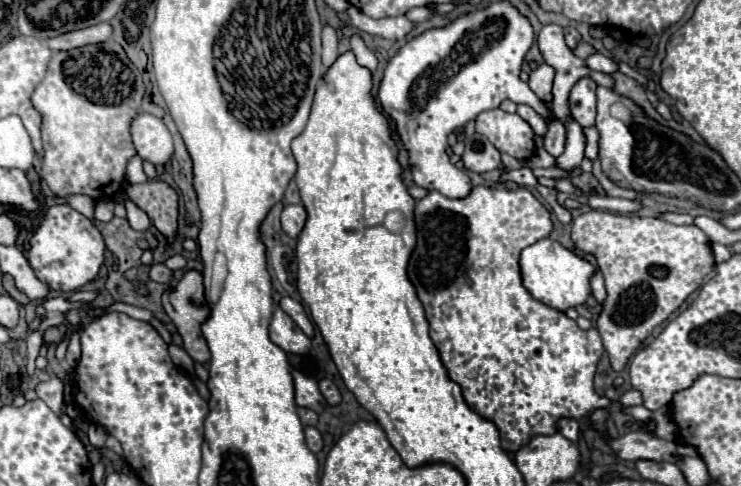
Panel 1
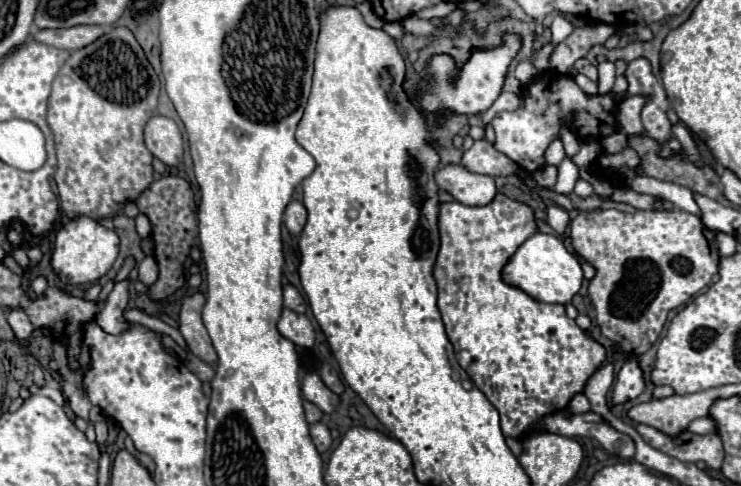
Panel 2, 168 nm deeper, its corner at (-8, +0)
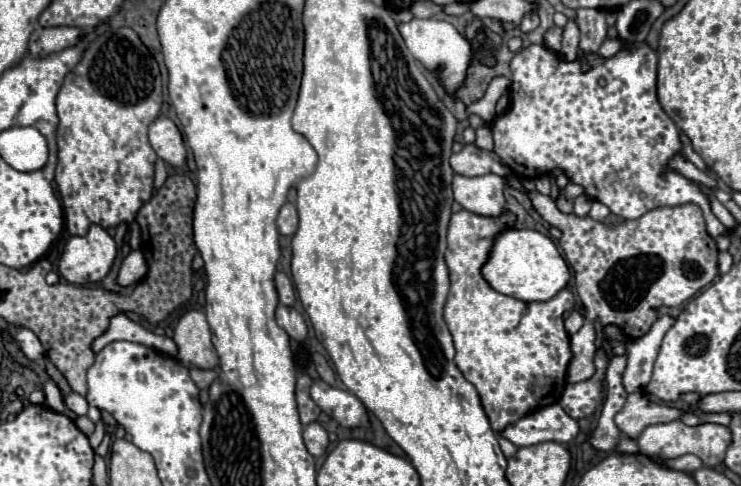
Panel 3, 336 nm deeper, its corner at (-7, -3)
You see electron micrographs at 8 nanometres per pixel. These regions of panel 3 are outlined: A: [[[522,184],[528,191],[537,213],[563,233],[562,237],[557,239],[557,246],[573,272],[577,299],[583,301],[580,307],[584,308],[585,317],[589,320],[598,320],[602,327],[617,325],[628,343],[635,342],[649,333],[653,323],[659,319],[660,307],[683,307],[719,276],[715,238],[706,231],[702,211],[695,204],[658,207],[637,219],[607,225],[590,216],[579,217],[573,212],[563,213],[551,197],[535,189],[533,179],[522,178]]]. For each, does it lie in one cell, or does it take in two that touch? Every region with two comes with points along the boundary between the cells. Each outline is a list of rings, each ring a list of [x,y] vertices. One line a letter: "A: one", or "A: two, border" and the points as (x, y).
A: one

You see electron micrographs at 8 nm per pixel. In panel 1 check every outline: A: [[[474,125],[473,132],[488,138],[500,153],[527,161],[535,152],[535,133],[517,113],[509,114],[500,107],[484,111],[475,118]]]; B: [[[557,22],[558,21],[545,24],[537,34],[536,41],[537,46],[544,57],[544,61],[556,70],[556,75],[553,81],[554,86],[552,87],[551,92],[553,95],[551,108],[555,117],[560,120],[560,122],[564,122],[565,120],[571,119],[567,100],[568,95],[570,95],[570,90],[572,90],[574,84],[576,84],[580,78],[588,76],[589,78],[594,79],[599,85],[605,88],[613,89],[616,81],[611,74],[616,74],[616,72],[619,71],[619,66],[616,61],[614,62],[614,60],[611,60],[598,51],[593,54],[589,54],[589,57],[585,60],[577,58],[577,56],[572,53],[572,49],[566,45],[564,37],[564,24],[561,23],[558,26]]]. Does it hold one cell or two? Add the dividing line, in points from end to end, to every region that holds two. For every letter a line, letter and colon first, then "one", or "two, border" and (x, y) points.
A: one
B: two, border (584, 60), (591, 69), (610, 74)

